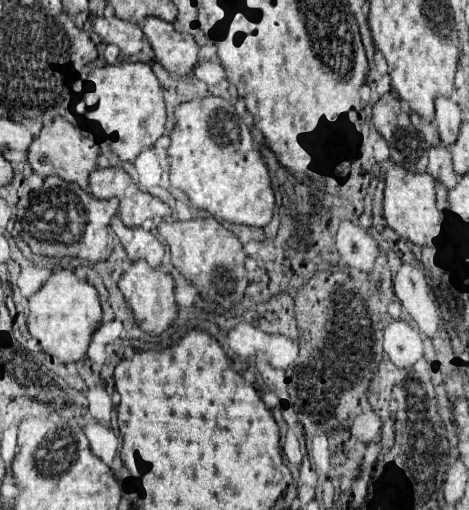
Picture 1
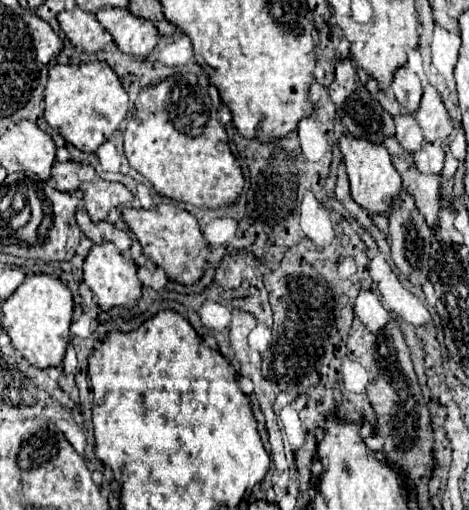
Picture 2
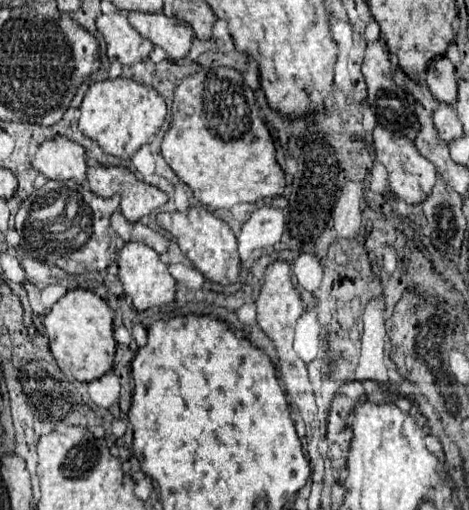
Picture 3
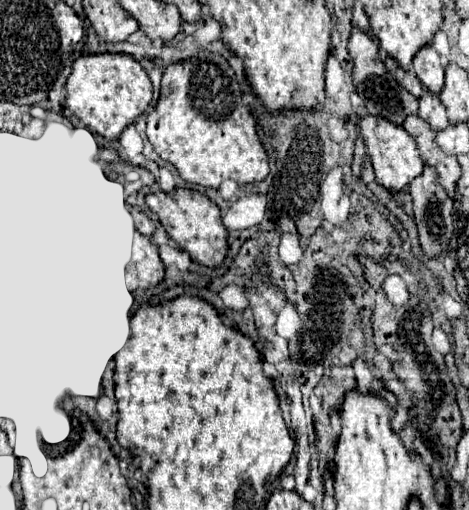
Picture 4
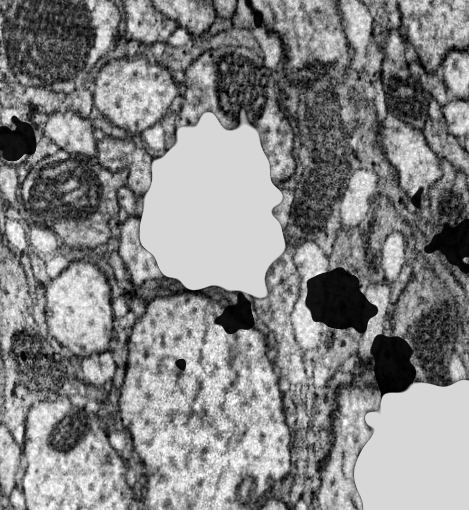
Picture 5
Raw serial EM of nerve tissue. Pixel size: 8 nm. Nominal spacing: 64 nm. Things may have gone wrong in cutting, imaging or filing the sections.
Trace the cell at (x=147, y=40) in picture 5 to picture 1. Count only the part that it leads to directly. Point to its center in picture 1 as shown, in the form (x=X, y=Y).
(x=129, y=38)

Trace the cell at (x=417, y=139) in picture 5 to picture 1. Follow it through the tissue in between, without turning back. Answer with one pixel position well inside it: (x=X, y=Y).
(x=409, y=198)

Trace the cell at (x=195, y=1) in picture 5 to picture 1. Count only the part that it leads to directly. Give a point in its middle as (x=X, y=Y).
(x=178, y=53)

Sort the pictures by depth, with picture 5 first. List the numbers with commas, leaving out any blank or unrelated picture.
5, 3, 4, 2, 1

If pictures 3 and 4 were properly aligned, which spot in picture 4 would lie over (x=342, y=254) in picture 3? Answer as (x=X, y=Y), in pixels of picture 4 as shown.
(x=327, y=232)

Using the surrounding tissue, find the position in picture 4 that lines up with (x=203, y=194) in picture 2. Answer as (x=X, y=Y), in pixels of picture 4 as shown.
(x=227, y=182)

